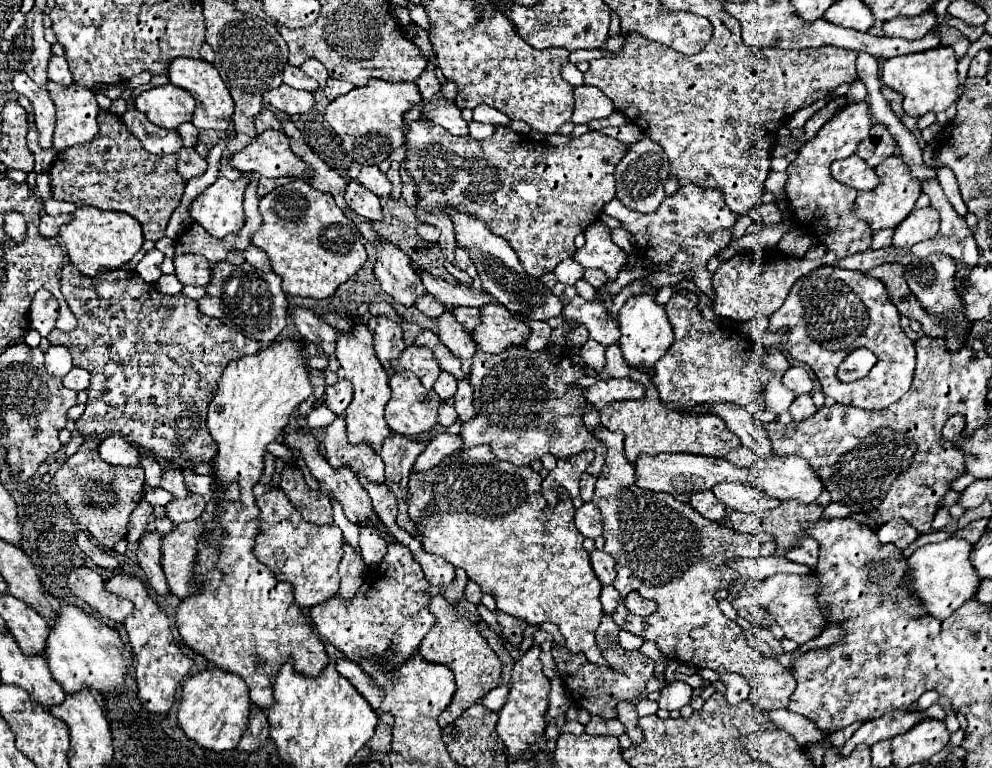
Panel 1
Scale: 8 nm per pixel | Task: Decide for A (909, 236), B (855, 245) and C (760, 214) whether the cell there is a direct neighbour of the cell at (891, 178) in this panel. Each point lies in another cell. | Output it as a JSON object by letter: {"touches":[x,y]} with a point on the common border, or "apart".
{"A":{"touches":[903,218]},"B":{"touches":[861,217]},"C":"apart"}

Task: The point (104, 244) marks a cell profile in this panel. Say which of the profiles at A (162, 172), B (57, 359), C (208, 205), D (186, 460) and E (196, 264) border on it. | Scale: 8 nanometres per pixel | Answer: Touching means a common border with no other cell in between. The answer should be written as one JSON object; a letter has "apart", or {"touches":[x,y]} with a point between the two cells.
{"A":{"touches":[119,211]},"B":"apart","C":"apart","D":{"touches":[91,276]},"E":"apart"}

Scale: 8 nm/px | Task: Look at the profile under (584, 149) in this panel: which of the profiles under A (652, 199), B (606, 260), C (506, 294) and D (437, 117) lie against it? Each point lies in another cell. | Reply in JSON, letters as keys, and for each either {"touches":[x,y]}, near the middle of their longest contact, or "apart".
{"A":{"touches":[614,171]},"B":{"touches":[590,224]},"C":{"touches":[496,234]},"D":{"touches":[446,129]}}

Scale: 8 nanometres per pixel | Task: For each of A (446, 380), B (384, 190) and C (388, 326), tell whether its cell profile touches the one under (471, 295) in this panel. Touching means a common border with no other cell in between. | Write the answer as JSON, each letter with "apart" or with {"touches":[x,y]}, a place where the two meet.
{"A":"apart","B":"apart","C":"apart"}

